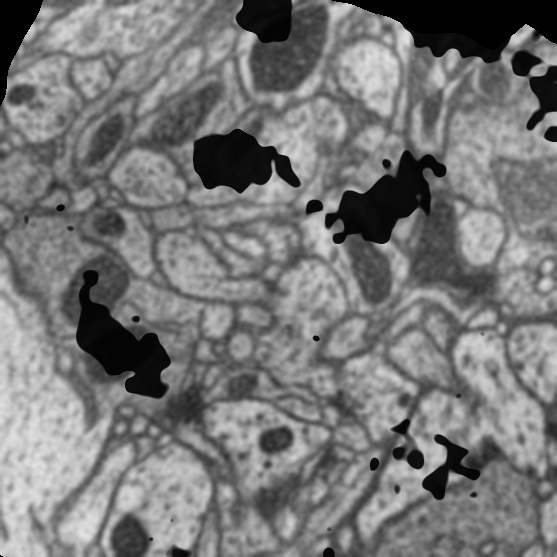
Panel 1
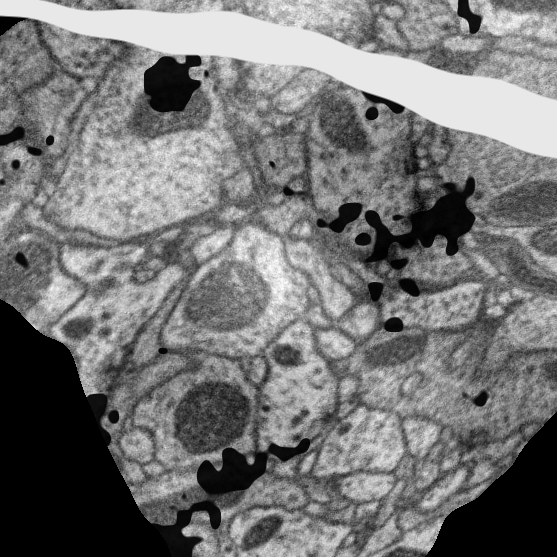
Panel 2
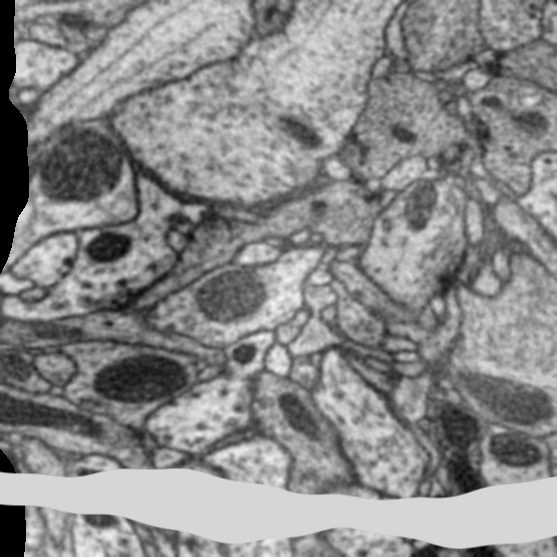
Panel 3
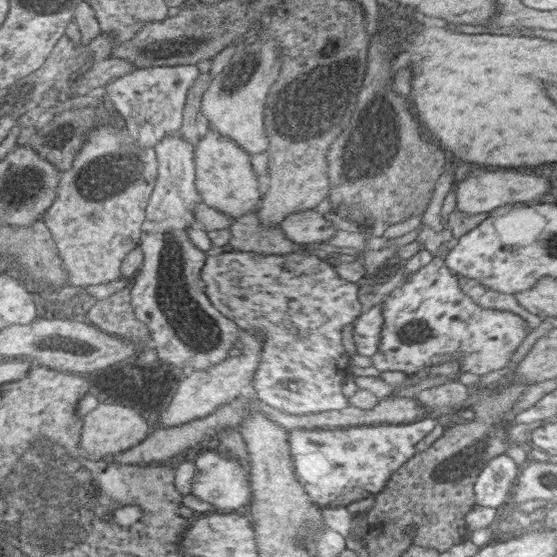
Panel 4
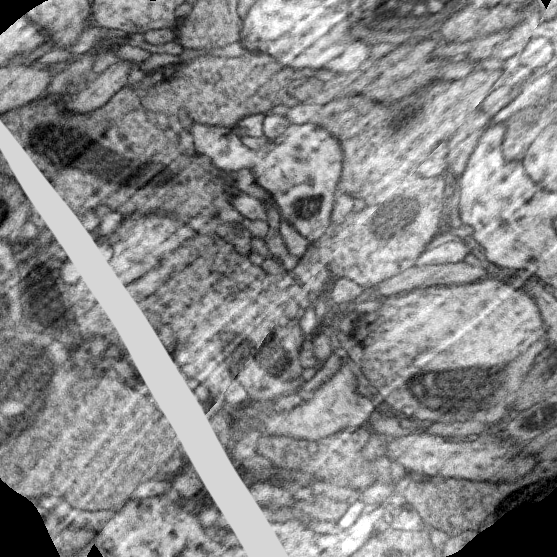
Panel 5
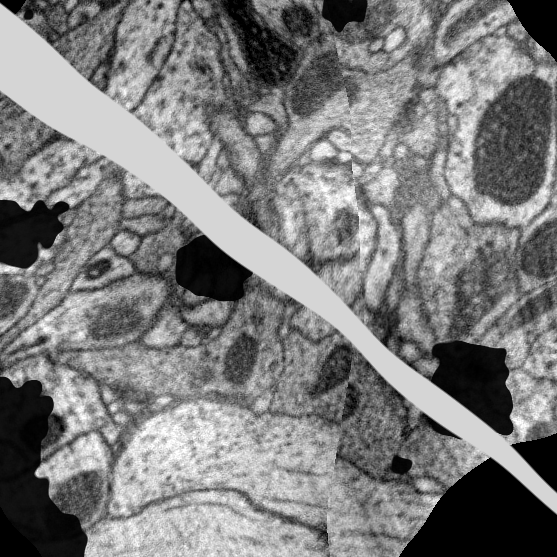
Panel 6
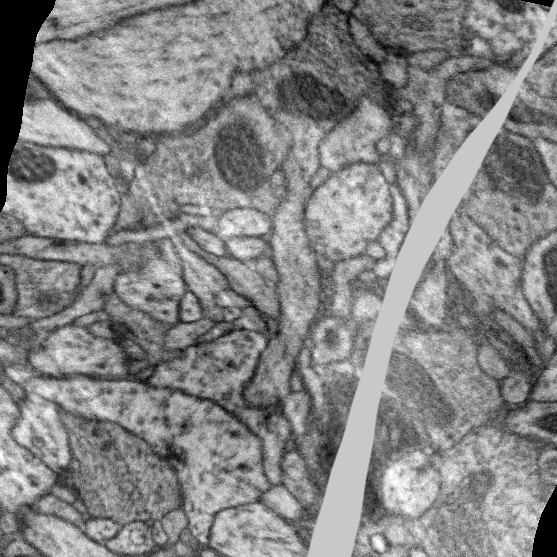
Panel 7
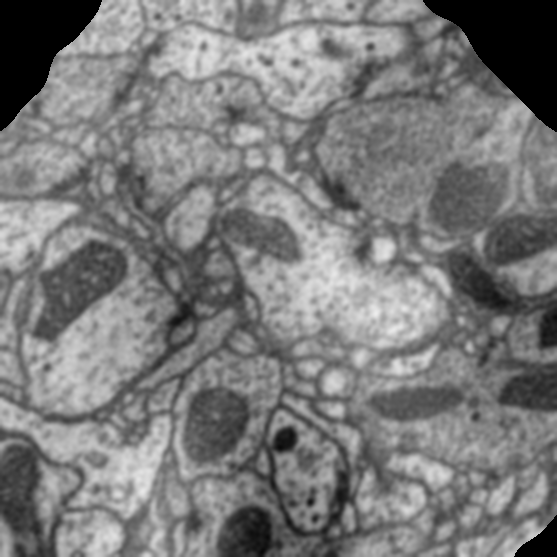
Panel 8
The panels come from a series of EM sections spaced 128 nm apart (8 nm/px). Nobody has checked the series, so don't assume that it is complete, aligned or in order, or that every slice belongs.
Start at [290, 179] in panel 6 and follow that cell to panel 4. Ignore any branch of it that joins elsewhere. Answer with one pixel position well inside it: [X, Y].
[223, 182]

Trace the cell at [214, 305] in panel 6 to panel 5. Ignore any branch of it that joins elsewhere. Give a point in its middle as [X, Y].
[375, 236]

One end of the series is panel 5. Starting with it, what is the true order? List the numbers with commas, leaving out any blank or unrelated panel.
5, 8, 2, 3, 6, 7, 1, 4

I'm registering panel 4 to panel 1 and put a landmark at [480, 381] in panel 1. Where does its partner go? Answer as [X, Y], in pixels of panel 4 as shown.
[261, 490]

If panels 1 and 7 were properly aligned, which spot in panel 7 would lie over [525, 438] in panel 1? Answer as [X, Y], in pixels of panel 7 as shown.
[177, 510]

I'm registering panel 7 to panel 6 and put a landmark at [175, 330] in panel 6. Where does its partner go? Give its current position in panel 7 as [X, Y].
[194, 230]

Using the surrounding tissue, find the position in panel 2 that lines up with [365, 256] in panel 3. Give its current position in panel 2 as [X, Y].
[311, 189]

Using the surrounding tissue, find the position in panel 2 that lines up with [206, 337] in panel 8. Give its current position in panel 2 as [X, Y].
[262, 215]

